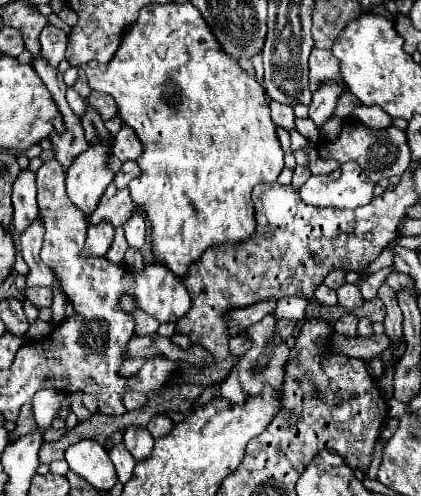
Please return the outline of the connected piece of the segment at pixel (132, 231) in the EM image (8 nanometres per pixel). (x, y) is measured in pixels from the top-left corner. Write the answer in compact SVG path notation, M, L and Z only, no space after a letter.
M134 209L130 219L124 223L124 231L126 231L126 239L130 243L130 247L140 249L144 245L144 233L146 233L146 225L144 225L144 215L142 211Z

